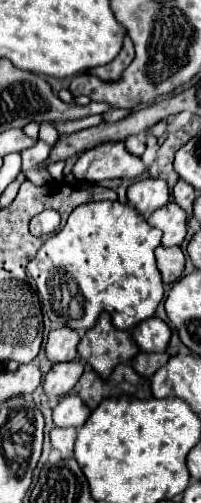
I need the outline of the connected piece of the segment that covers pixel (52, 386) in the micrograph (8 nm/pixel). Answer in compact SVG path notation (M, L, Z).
M79 360L53 364L43 382L45 394L51 398L69 394L73 390L73 386L77 384L77 380L81 378L81 374L83 374L83 364Z

